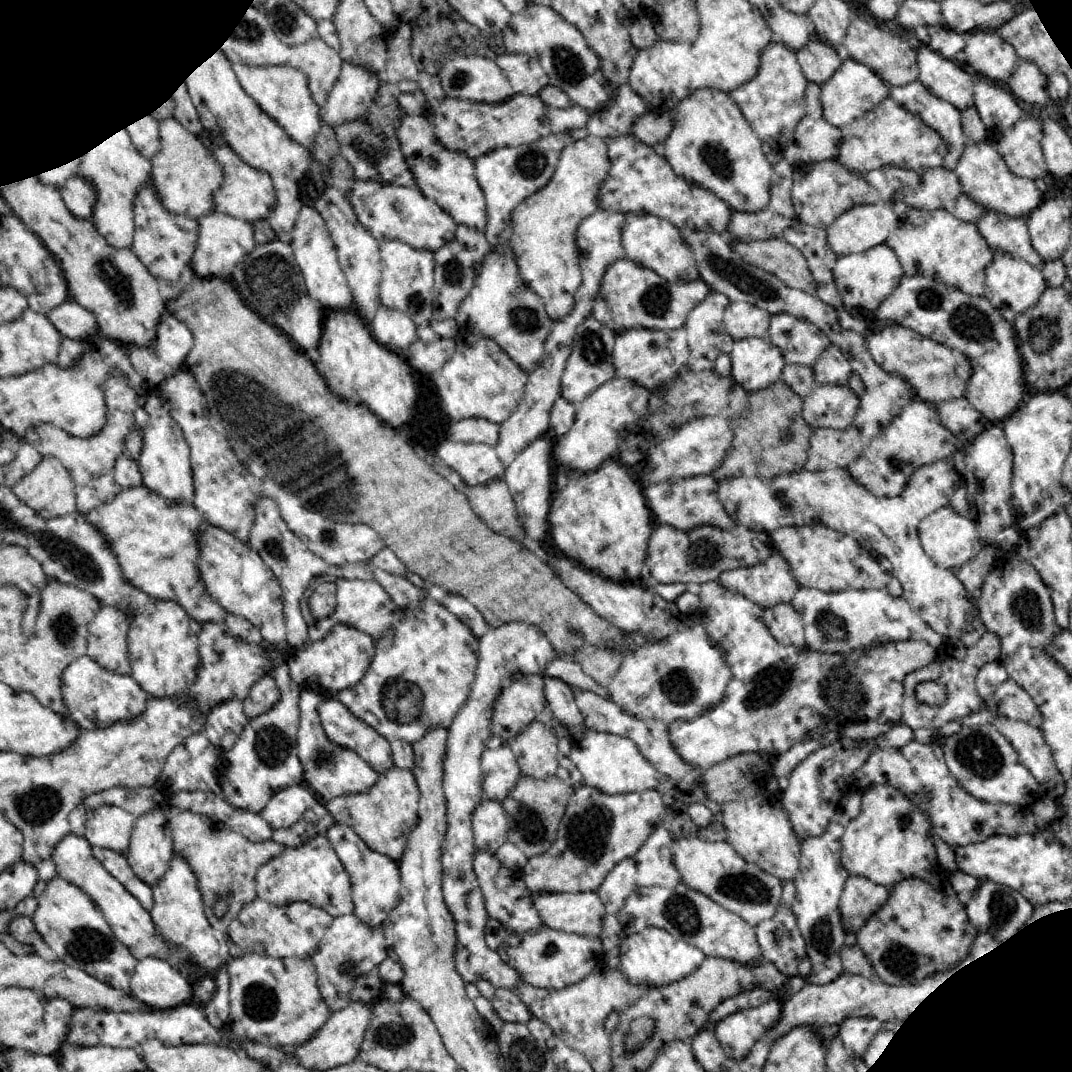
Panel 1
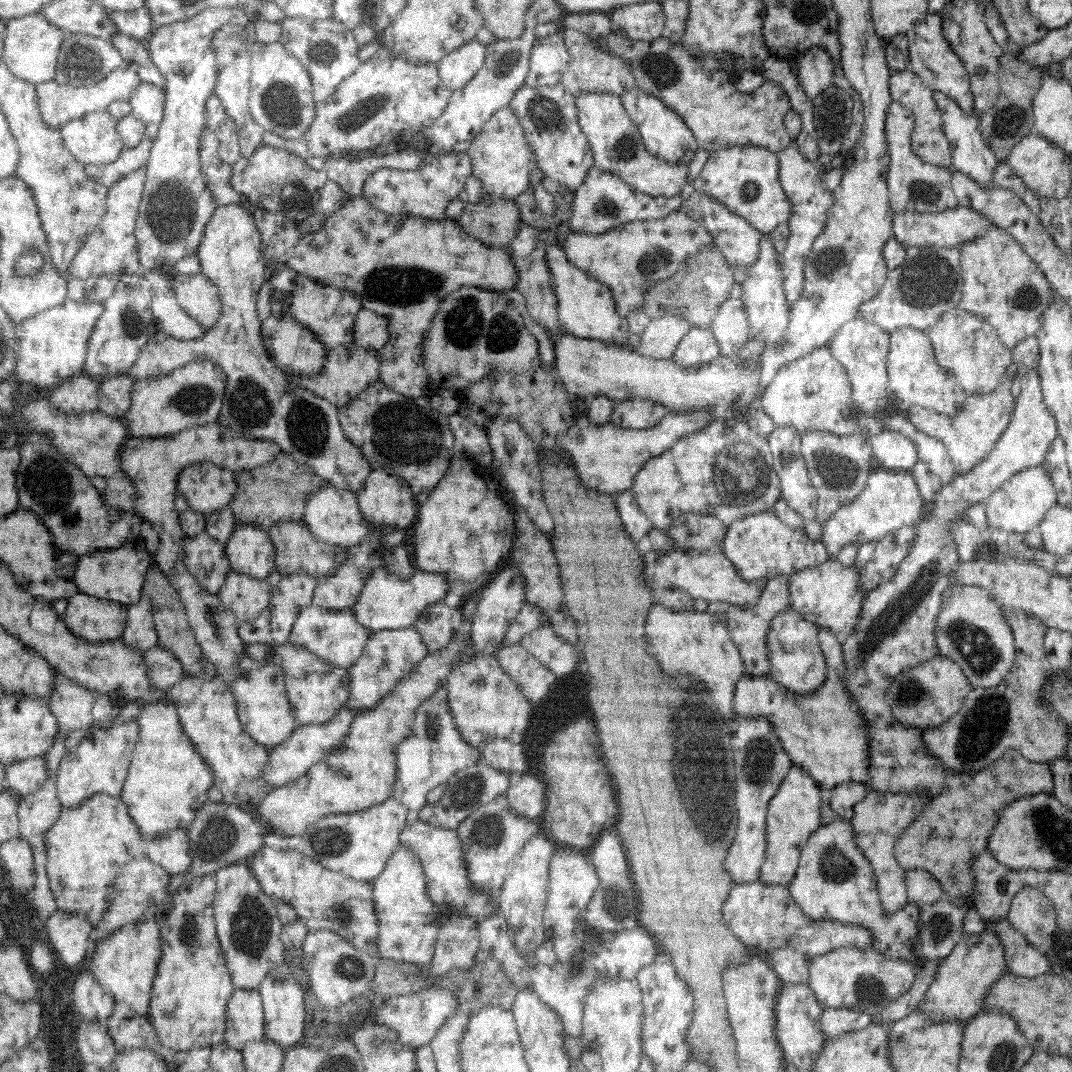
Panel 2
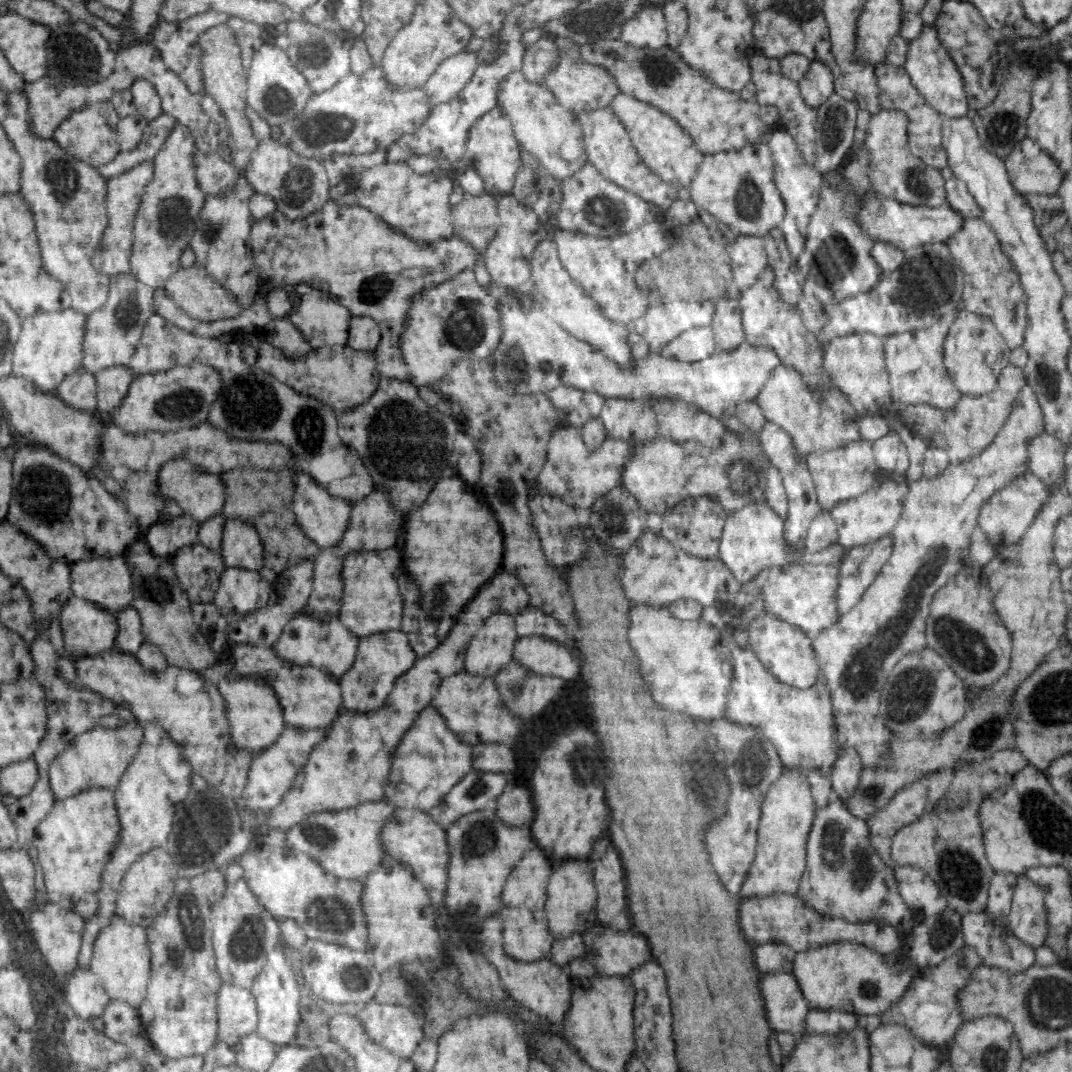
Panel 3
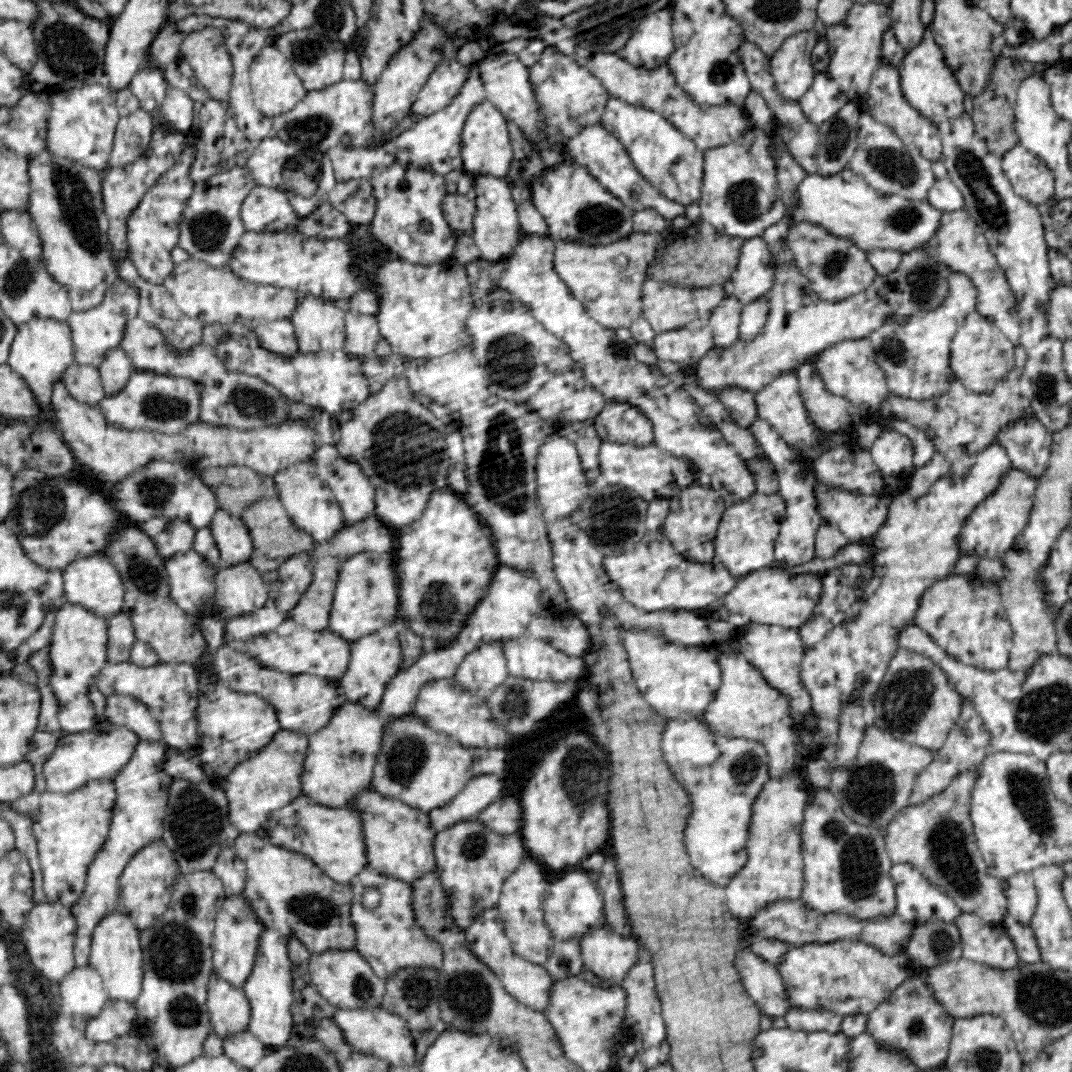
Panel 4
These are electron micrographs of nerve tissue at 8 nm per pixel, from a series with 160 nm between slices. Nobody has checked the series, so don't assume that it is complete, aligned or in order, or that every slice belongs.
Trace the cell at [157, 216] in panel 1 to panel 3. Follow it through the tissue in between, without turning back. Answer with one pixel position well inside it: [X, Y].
[655, 1046]

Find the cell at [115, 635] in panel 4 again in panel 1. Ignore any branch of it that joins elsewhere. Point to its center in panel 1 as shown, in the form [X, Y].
[820, 260]

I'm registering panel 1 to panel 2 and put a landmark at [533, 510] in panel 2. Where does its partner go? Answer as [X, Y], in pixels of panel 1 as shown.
[553, 556]

